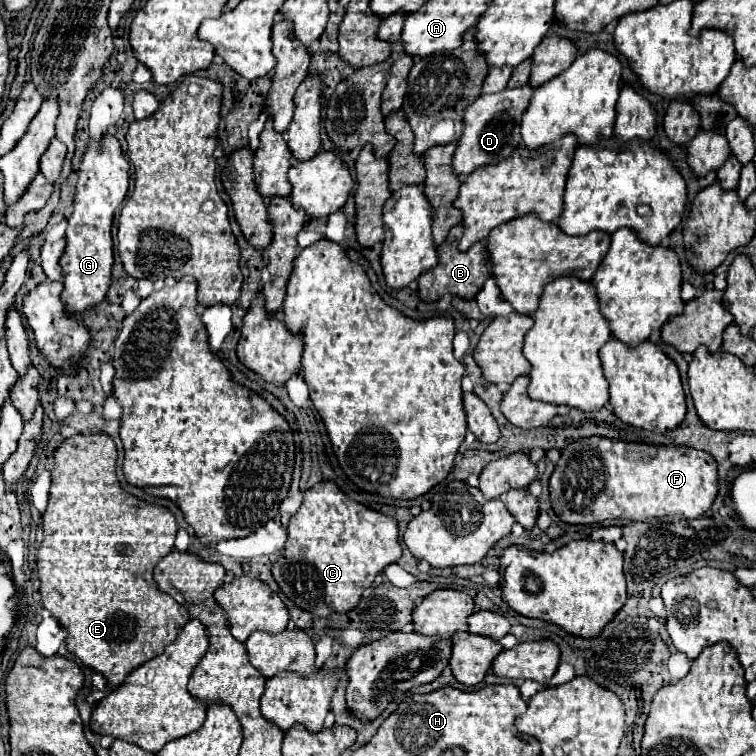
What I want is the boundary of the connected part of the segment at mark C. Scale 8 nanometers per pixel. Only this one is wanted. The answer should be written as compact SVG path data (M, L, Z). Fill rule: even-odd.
M320 482L304 494L300 510L290 518L284 556L272 564L272 576L294 606L328 618L334 612L354 610L362 590L370 588L376 576L400 556L402 546L394 518L350 500L334 482Z

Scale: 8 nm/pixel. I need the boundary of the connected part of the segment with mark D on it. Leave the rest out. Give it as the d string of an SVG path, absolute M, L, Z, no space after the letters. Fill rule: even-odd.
M522 86L514 90L506 88L494 94L482 94L468 106L468 110L464 110L464 132L462 132L462 138L458 140L458 146L452 158L452 168L458 176L468 176L480 166L502 162L516 148L522 146L520 122L532 94L534 90L530 86Z

